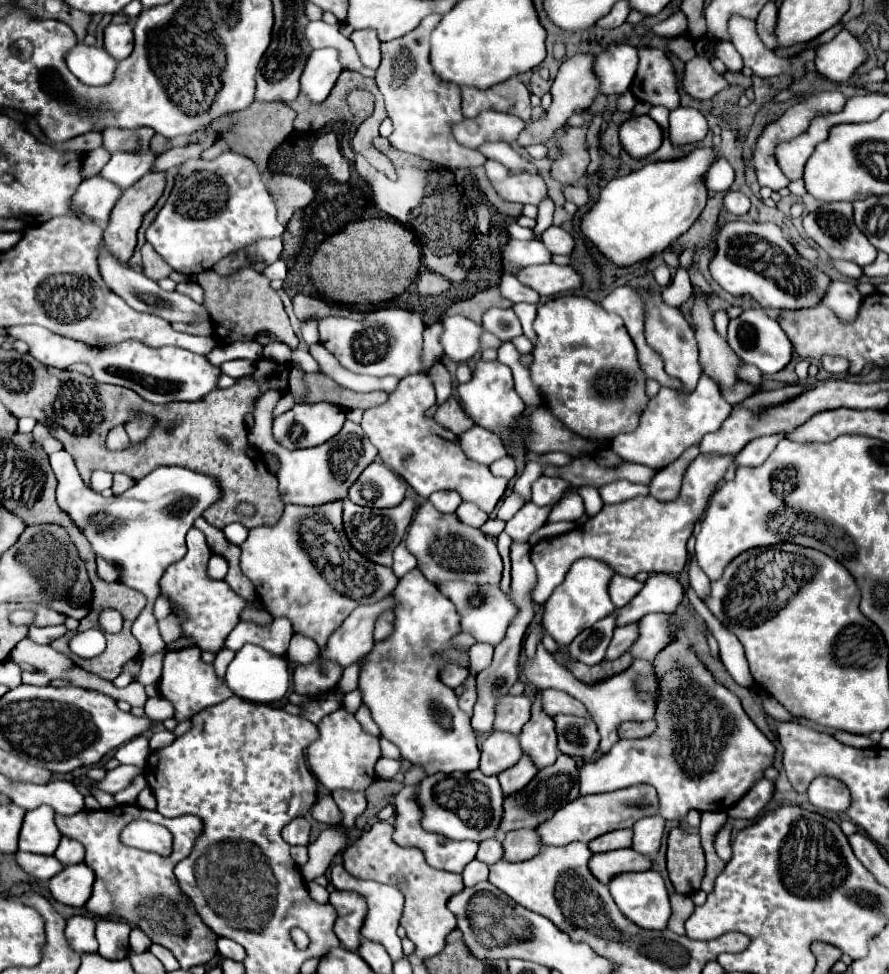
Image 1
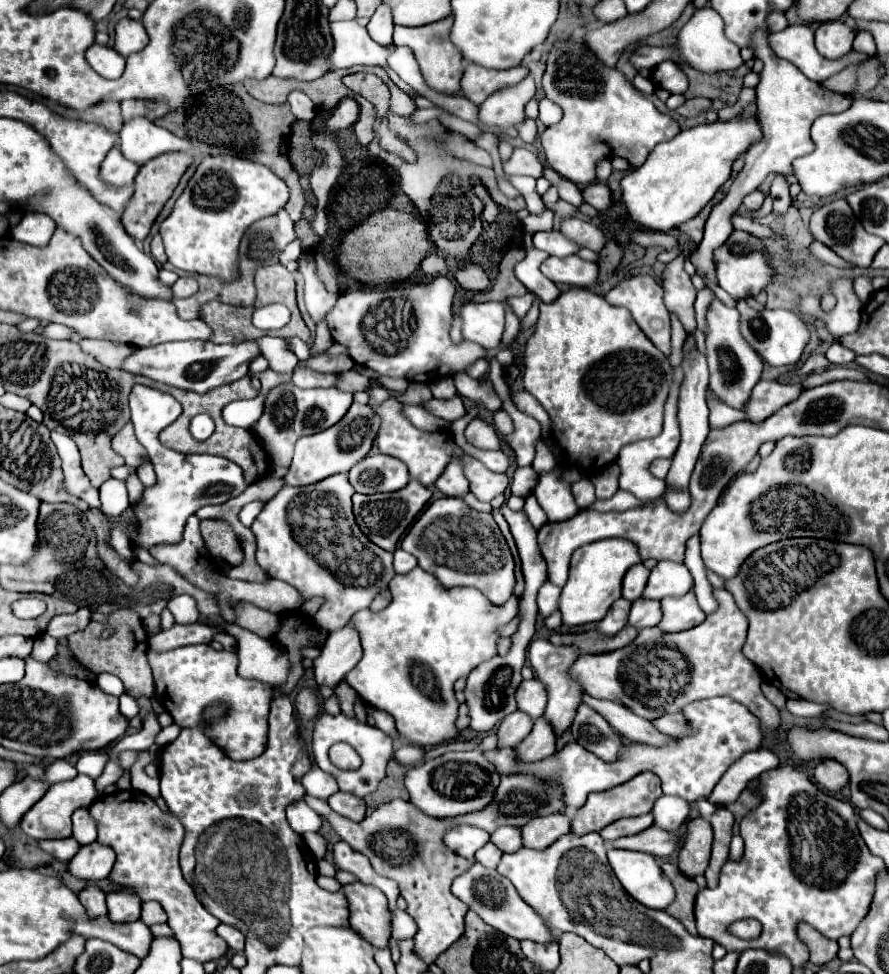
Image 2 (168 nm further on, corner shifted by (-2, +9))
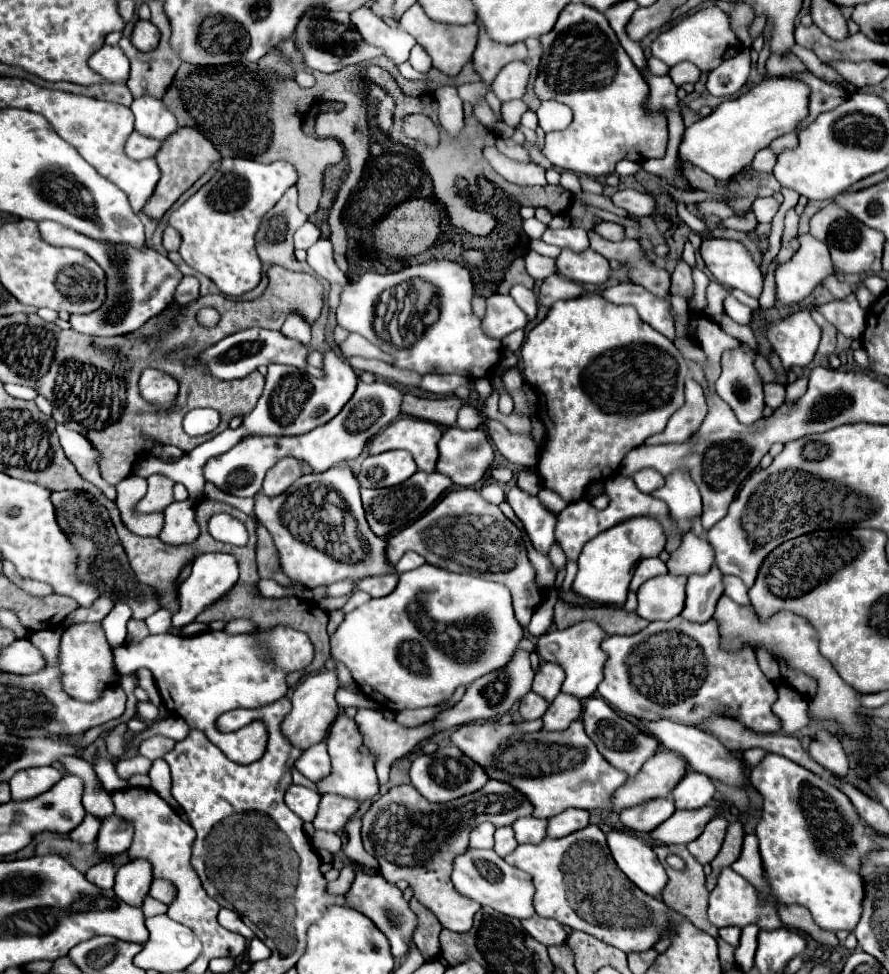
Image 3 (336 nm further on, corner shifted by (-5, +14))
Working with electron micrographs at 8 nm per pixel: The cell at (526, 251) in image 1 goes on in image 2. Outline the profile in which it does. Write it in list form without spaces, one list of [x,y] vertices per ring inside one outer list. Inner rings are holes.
[[[550,230],[550,232],[538,232],[536,234],[536,248],[548,252],[550,256],[558,256],[558,258],[566,258],[576,254],[582,246],[568,240],[564,234]]]

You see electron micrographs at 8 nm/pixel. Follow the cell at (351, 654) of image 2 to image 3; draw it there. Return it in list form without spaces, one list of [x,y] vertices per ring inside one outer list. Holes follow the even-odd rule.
[[[325,669],[321,675],[307,675],[305,681],[301,681],[295,691],[293,691],[293,709],[291,713],[285,717],[283,721],[283,731],[285,731],[285,737],[289,737],[291,745],[295,747],[301,747],[301,749],[307,749],[319,741],[323,741],[327,737],[327,729],[331,727],[331,723],[335,721],[337,717],[337,703],[335,703],[335,691],[339,687],[339,681],[337,681],[337,671],[335,669]]]

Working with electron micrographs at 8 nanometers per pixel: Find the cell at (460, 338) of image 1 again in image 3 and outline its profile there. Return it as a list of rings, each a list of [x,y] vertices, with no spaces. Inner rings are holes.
[[[495,293],[487,299],[485,317],[481,319],[481,327],[485,335],[493,339],[503,339],[511,331],[523,329],[525,325],[527,325],[527,317],[511,295]]]

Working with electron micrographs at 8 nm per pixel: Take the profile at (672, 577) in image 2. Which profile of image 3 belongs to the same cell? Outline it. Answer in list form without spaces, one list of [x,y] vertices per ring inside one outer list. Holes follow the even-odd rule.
[[[687,533],[679,549],[675,549],[667,561],[667,569],[673,575],[689,577],[693,573],[707,573],[713,565],[713,549],[705,537]]]

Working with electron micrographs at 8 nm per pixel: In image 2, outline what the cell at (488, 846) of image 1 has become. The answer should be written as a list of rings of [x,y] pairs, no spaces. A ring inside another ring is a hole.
[[[502,826],[498,828],[490,840],[502,850],[502,852],[514,852],[514,850],[520,850],[522,848],[522,832],[520,828],[514,828],[514,826]]]

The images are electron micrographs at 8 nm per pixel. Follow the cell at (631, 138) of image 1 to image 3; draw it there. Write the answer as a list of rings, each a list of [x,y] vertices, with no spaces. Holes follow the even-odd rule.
[[[569,3],[551,33],[545,33],[539,37],[543,55],[541,55],[541,65],[539,65],[539,75],[535,79],[535,95],[545,101],[553,99],[559,103],[565,103],[573,111],[573,121],[567,129],[563,131],[551,131],[545,135],[545,145],[543,145],[543,155],[559,169],[563,171],[573,171],[579,175],[589,175],[589,177],[601,177],[609,175],[615,171],[615,163],[621,159],[629,161],[645,161],[645,159],[661,159],[665,157],[667,141],[669,141],[669,131],[667,131],[667,119],[663,113],[657,111],[647,111],[645,101],[647,101],[647,91],[649,85],[645,83],[643,75],[637,71],[625,49],[621,47],[617,35],[609,27],[605,15],[585,3]]]

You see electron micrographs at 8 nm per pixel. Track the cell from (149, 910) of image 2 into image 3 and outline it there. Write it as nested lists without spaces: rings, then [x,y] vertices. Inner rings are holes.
[[[155,879],[153,885],[151,885],[149,895],[153,899],[165,903],[165,905],[171,905],[173,903],[173,897],[175,897],[175,887],[169,881],[165,881],[165,879]]]

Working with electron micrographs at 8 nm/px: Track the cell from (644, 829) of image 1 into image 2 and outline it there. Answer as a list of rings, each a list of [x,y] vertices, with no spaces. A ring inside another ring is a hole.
[[[660,796],[654,804],[654,824],[664,830],[678,830],[690,816],[690,802],[678,796]]]

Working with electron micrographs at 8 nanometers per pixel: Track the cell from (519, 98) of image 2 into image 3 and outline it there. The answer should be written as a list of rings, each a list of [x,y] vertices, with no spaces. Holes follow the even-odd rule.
[[[513,61],[499,71],[499,75],[495,77],[495,81],[491,85],[491,91],[497,95],[497,99],[501,103],[511,101],[511,99],[521,99],[527,91],[529,73],[531,71],[529,71],[527,63]]]

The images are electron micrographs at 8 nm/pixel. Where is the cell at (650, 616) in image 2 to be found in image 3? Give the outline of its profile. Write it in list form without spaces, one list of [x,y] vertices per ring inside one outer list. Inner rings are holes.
[[[661,575],[645,581],[637,591],[637,615],[647,621],[669,621],[685,603],[685,577]]]

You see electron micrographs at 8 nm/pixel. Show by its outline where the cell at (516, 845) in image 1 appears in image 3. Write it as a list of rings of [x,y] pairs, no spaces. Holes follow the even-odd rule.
[[[567,809],[565,813],[559,813],[557,817],[551,817],[547,821],[547,837],[559,839],[587,825],[589,825],[589,813],[585,809]]]

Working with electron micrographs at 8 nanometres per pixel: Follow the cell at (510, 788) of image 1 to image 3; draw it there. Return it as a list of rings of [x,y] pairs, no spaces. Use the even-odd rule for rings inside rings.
[[[559,693],[559,697],[555,697],[555,701],[545,711],[541,729],[561,731],[561,729],[567,729],[579,717],[581,717],[581,701],[571,695]]]

